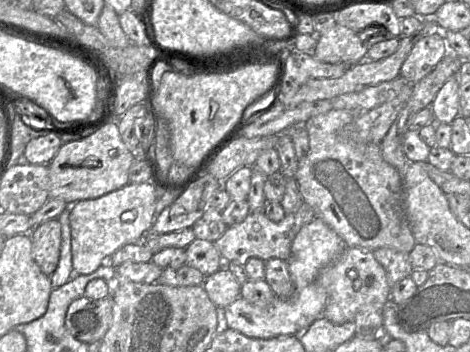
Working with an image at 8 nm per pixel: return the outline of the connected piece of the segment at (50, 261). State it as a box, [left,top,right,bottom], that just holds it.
[29,219,61,276]

